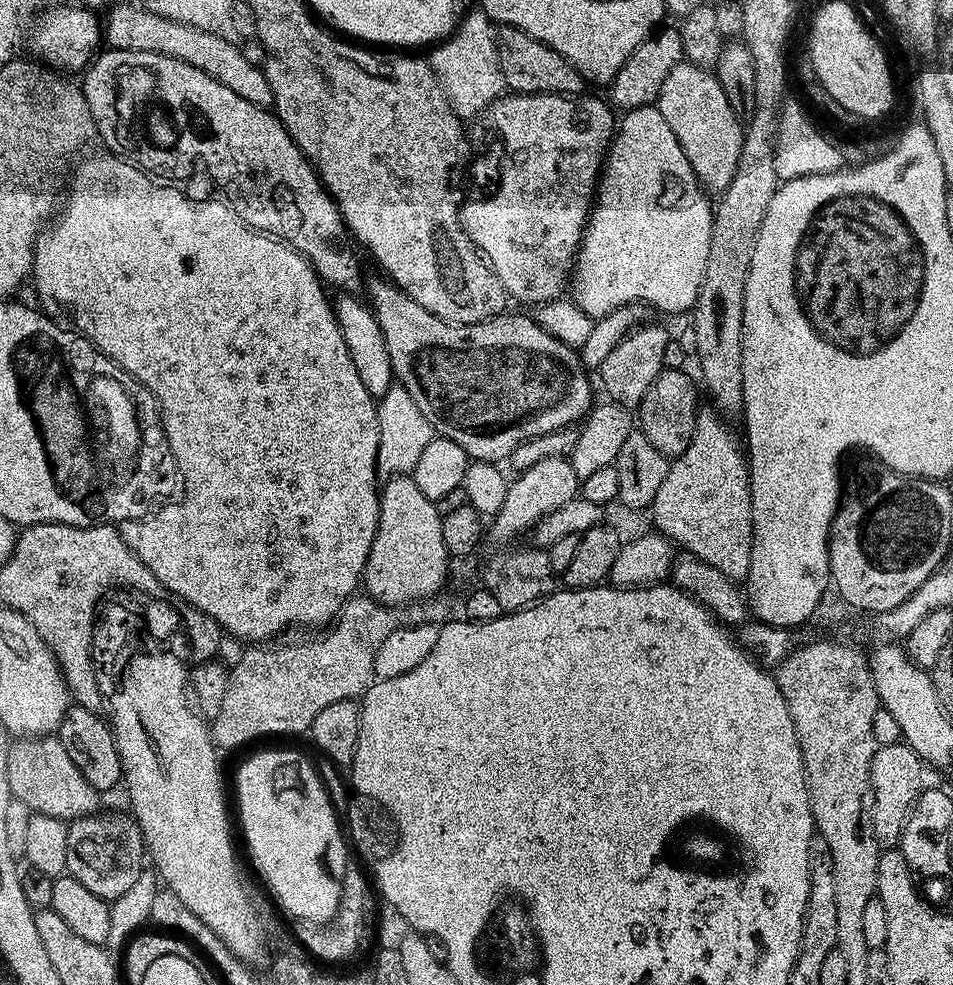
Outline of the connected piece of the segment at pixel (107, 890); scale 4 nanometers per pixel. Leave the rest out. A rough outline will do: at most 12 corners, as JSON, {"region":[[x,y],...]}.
{"region":[[129,813],[68,824],[67,866],[109,902],[144,871]]}

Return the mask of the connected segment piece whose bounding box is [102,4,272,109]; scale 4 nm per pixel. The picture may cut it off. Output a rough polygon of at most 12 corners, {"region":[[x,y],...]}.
{"region":[[120,4],[103,25],[109,49],[157,52],[208,72],[272,108],[263,67],[216,32]]}

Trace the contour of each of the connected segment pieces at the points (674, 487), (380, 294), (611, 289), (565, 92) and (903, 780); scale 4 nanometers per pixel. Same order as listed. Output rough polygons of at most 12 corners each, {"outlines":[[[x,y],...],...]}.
{"outlines":[[[711,407],[669,463],[655,531],[740,582],[752,486]],[[367,281],[393,377],[473,461],[587,417],[531,315],[457,324]],[[659,107],[619,117],[570,296],[687,313],[714,208]],[[498,32],[504,83],[522,96],[579,96],[586,81],[558,50]],[[906,743],[872,759],[870,832],[892,846],[926,788]]]}

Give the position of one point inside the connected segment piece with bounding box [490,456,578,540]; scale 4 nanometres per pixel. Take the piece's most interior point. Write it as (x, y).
(539, 490)

